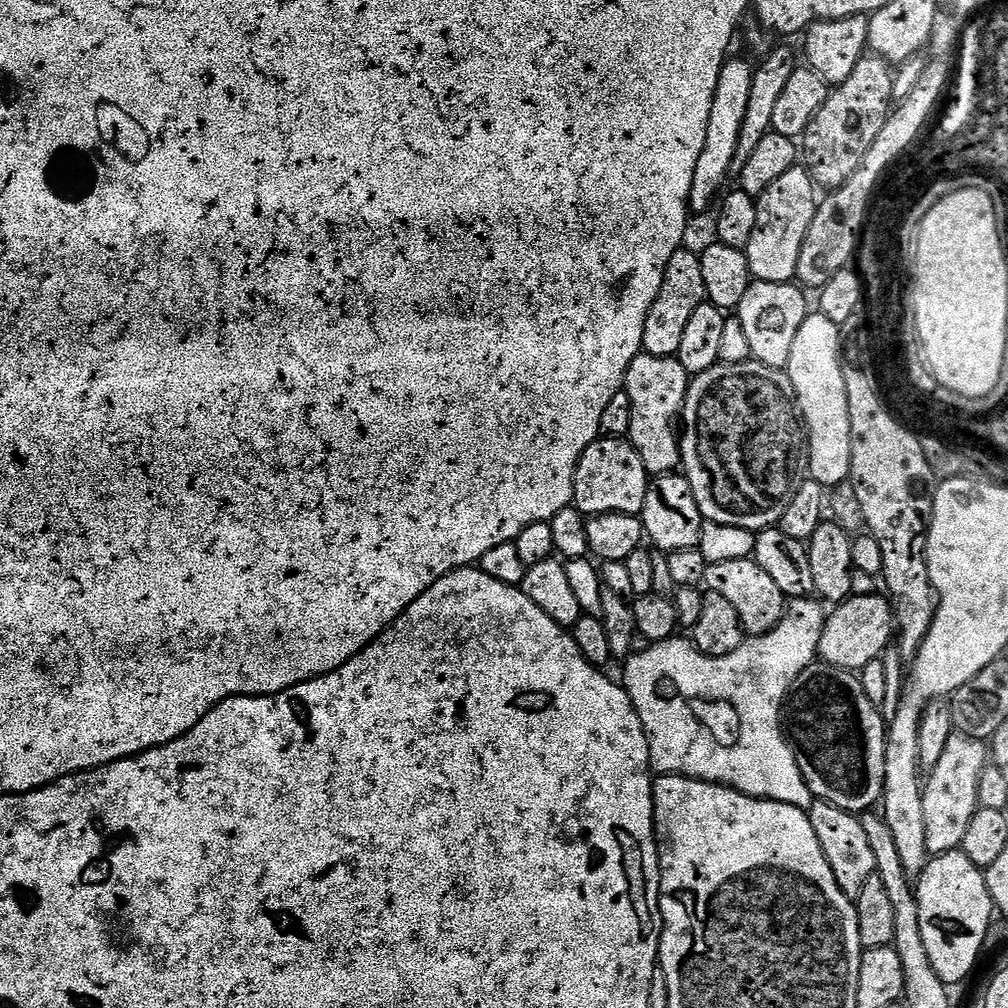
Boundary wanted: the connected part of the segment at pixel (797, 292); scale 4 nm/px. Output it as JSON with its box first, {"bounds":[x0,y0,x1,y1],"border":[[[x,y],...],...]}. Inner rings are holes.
{"bounds":[738,279,810,369],"border":[[[753,279],[738,307],[738,319],[742,322],[746,339],[750,341],[752,359],[771,368],[787,369],[790,349],[794,347],[794,337],[802,322],[810,315],[805,289],[799,283],[762,282]]]}

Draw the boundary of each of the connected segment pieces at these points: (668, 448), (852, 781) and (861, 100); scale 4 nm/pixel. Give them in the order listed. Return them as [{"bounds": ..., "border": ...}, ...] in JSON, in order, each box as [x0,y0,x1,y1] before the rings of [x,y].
[{"bounds":[626,354,689,477],"border":[[[641,354],[634,358],[628,371],[626,396],[632,403],[632,434],[630,441],[641,456],[642,466],[653,477],[667,476],[681,467],[680,442],[677,423],[688,393],[689,374],[671,356]]]},{"bounds":[782,662,886,814],"border":[[[823,662],[802,670],[784,701],[782,727],[798,762],[798,770],[802,770],[802,778],[815,799],[857,814],[875,809],[881,803],[886,778],[886,721],[878,705],[866,698],[866,690],[862,690],[857,673],[831,668]]]},{"bounds":[802,55,894,189],"border":[[[865,55],[854,66],[854,74],[844,84],[835,85],[822,110],[814,114],[802,137],[802,160],[821,189],[840,188],[862,166],[870,146],[874,146],[874,138],[882,134],[882,126],[888,121],[888,103],[894,99],[893,77],[893,69],[879,56]]]}]

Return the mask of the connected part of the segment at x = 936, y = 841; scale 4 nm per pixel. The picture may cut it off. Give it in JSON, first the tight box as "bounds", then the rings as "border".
{"bounds":[922,734,990,856],"border":[[[954,734],[946,742],[946,750],[938,766],[930,769],[924,784],[922,818],[926,818],[926,846],[932,856],[957,851],[966,838],[966,826],[977,810],[978,778],[990,760],[985,741],[972,740],[968,736]]]}

